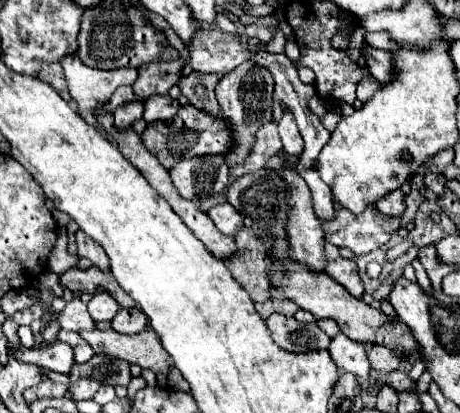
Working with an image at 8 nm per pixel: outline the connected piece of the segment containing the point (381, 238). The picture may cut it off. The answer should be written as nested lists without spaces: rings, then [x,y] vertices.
[[[336,206],[336,218],[332,218],[332,222],[322,222],[322,228],[328,242],[336,244],[338,248],[346,246],[356,256],[362,256],[384,246],[398,230],[398,224],[398,218],[384,216],[376,206],[358,216]]]

